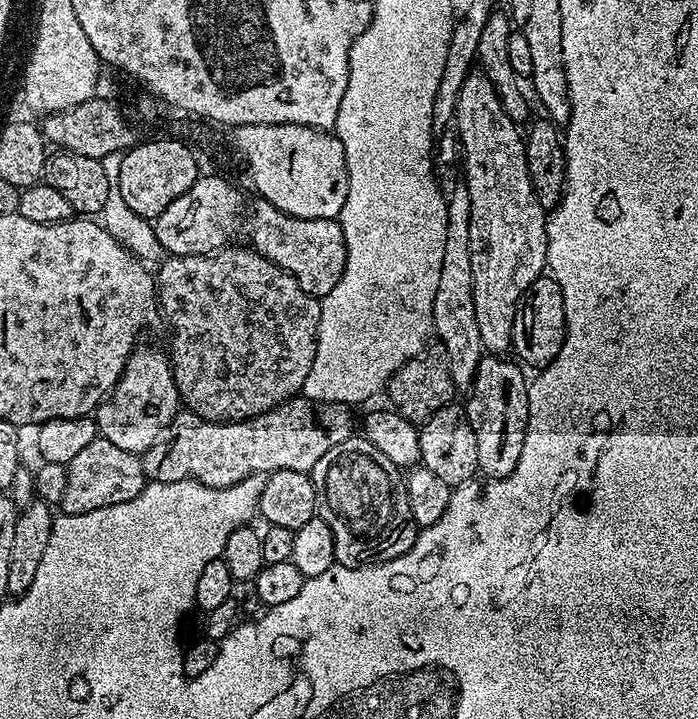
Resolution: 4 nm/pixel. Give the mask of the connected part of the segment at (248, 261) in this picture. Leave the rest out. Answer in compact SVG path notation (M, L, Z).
M250 246L219 248L208 256L168 256L159 268L160 273L157 271L154 276L156 302L159 315L168 323L168 328L172 331L172 352L170 351L172 377L180 391L183 407L187 411L198 414L203 420L217 420L220 424L249 420L258 414L269 412L271 408L276 408L282 402L291 400L303 389L306 374L310 374L310 366L314 362L316 353L316 335L320 329L320 300L306 294L289 272L284 272L278 265L267 260L262 254L258 254Z

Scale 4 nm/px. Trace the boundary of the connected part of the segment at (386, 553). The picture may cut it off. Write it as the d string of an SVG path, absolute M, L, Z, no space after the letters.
M363 438L338 442L338 446L330 446L330 450L318 458L310 475L316 487L316 511L334 534L334 554L339 567L362 568L382 560L393 560L408 551L407 539L392 537L392 531L408 516L408 496L404 492L401 473L378 446Z

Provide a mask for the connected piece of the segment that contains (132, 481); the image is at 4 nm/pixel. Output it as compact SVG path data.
M101 436L72 458L66 470L66 490L59 507L70 516L128 502L136 498L148 483L143 459L137 453L119 449L114 442Z

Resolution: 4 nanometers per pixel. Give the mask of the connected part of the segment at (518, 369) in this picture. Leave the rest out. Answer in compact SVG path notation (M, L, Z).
M500 354L481 355L472 387L466 392L466 411L478 438L478 472L489 480L506 478L518 466L528 425L529 377L524 377L525 369L515 359L504 359L508 358Z

